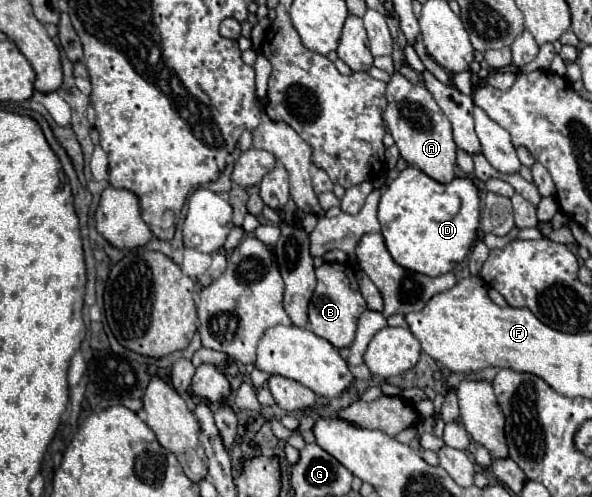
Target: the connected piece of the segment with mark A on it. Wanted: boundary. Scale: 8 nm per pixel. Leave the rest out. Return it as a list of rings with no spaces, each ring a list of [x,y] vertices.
[[[395,72],[387,84],[385,94],[385,122],[397,148],[401,150],[401,158],[411,166],[419,166],[429,178],[435,178],[437,182],[451,182],[457,176],[457,146],[453,140],[451,122],[441,112],[429,90],[423,88],[423,84],[413,84]]]

